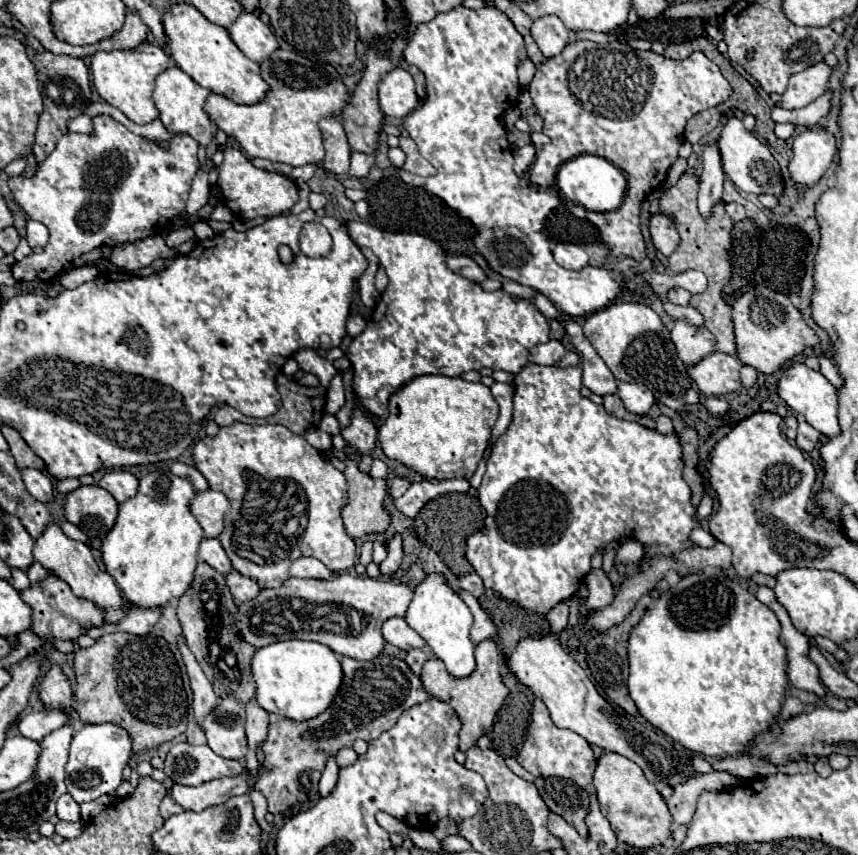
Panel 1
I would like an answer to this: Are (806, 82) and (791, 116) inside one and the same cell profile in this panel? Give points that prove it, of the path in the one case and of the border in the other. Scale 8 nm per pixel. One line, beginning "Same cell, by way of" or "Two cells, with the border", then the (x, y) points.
Two cells, with the border (779, 105), (788, 110), (805, 108), (816, 98), (829, 91)

